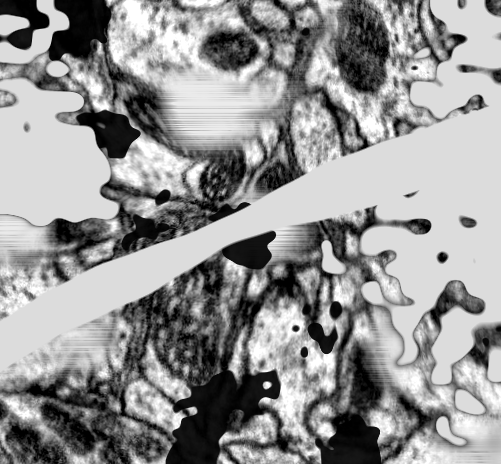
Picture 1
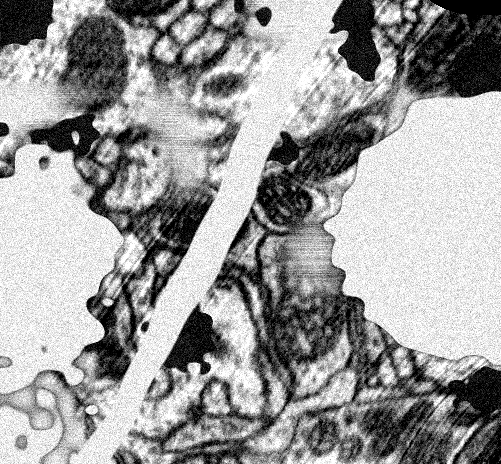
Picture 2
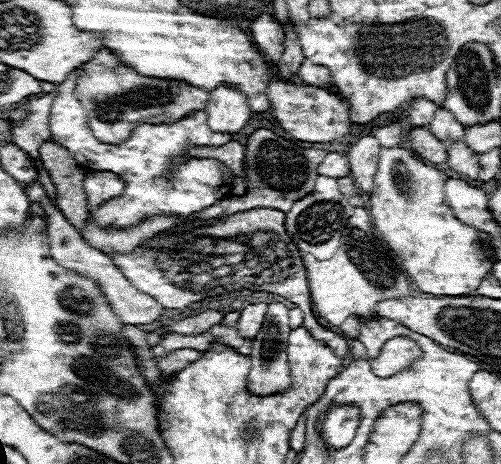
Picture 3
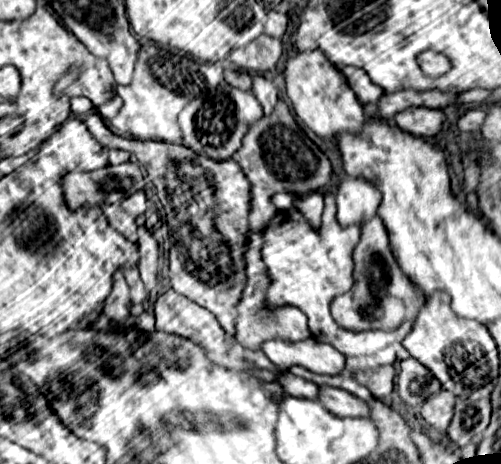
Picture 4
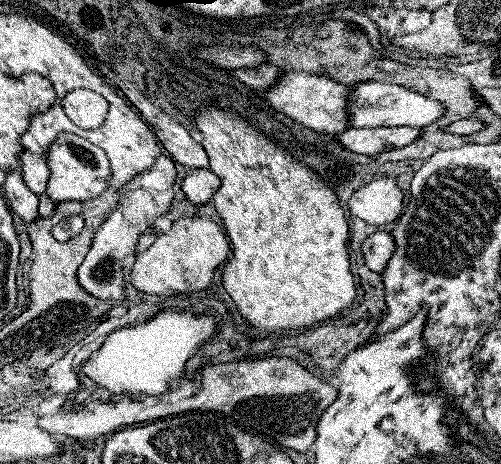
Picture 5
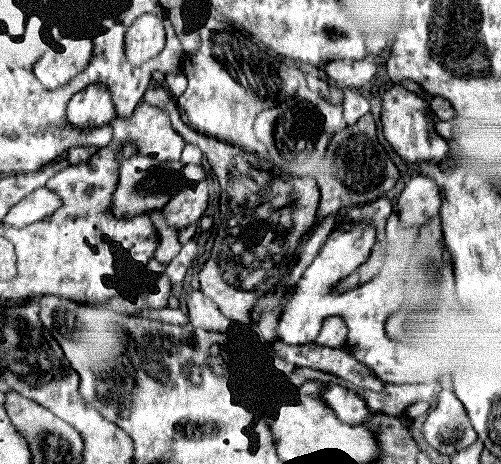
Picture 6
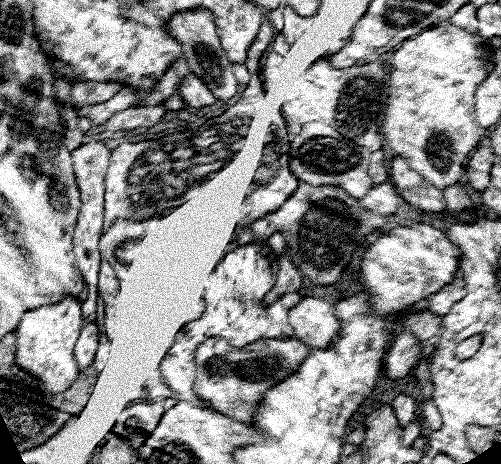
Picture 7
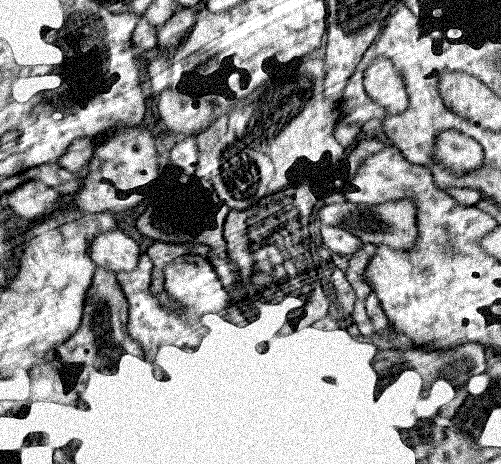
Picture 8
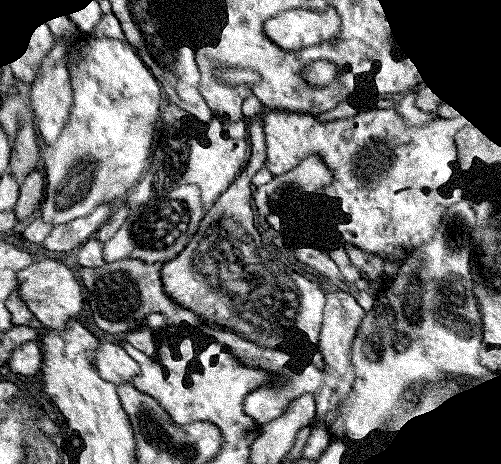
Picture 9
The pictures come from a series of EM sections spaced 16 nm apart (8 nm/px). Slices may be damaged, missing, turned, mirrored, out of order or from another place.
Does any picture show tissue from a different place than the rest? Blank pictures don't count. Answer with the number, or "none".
5

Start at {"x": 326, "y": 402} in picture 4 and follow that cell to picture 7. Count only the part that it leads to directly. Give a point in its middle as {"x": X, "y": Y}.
{"x": 85, "y": 348}

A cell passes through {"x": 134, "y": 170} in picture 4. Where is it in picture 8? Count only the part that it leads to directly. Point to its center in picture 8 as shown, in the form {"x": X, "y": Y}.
{"x": 390, "y": 225}

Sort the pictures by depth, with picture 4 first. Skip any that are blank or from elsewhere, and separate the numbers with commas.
4, 9, 1, 7, 3, 8, 2, 6

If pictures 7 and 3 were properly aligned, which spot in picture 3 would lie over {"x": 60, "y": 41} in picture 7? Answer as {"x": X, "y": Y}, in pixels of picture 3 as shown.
{"x": 176, "y": 413}

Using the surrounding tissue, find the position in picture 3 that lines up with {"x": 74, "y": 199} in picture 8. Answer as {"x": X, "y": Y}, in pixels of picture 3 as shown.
{"x": 274, "y": 76}

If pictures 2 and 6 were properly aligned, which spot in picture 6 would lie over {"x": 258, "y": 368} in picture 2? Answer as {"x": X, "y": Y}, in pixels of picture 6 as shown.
{"x": 294, "y": 302}

